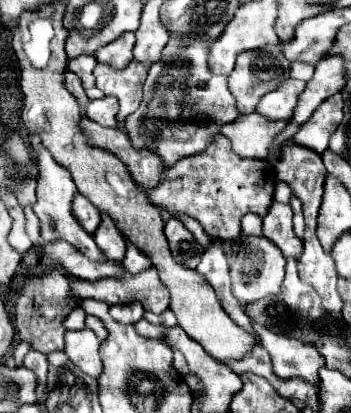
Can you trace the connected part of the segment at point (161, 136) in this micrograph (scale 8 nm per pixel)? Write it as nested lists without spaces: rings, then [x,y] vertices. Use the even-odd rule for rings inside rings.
[[[170,34],[160,60],[150,66],[148,78],[144,82],[144,100],[136,114],[128,118],[126,132],[132,138],[132,144],[148,146],[150,150],[156,148],[166,166],[172,166],[184,156],[200,154],[214,140],[214,136],[220,134],[224,124],[230,124],[240,116],[236,100],[228,90],[228,78],[224,74],[214,74],[206,64],[208,52],[210,42],[202,34],[188,34],[184,38]],[[170,102],[180,106],[170,106]]]

